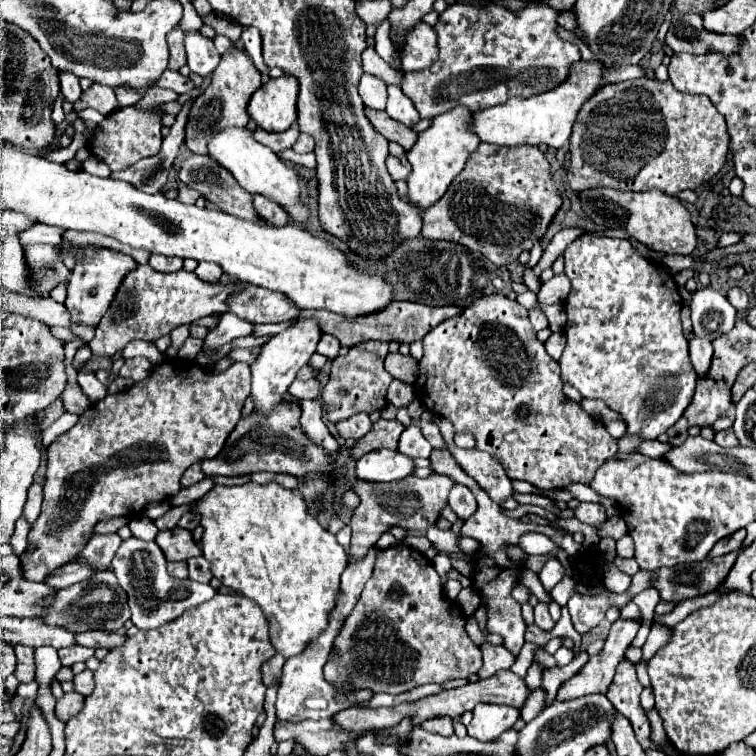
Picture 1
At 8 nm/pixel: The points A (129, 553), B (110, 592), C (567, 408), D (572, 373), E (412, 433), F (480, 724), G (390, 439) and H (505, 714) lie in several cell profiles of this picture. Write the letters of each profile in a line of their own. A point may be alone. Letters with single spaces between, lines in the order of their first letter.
A
B
C
D
E
F H
G

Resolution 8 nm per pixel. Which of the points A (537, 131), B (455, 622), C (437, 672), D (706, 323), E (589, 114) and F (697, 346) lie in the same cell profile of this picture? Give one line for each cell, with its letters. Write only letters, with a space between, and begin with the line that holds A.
A
B C
D
E
F

